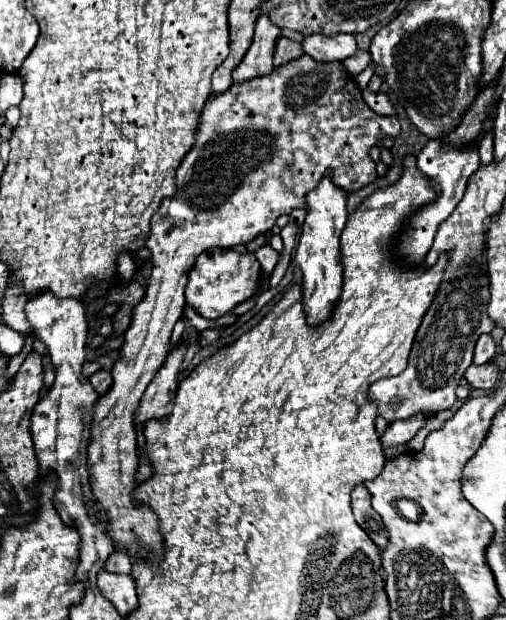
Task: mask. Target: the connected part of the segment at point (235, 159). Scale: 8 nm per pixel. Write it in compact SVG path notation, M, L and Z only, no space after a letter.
M300 56L284 66L274 68L266 76L246 80L242 84L232 84L228 92L210 98L200 114L194 146L188 150L184 160L176 170L176 194L162 200L160 208L152 216L152 232L146 240L146 248L152 252L152 274L146 286L146 294L138 306L132 310L132 322L124 334L120 348L120 358L112 366L112 386L94 404L94 418L90 426L88 444L88 474L90 488L96 504L108 516L106 534L112 540L116 552L126 552L130 558L140 556L150 566L158 568L164 558L162 534L156 512L148 504L138 504L134 500L136 472L138 472L138 452L136 452L136 430L134 412L140 404L146 384L158 372L158 364L166 358L170 350L170 334L176 320L182 316L184 308L184 286L186 272L194 266L198 254L206 248L220 246L232 248L236 244L246 244L258 234L268 232L276 218L290 214L294 208L304 208L304 196L326 172L332 172L334 184L346 188L346 192L358 190L368 182L376 180L376 168L368 154L370 146L386 136L398 136L400 122L396 116L378 116L362 100L362 94L354 78L346 72L342 62L316 62L310 56Z

